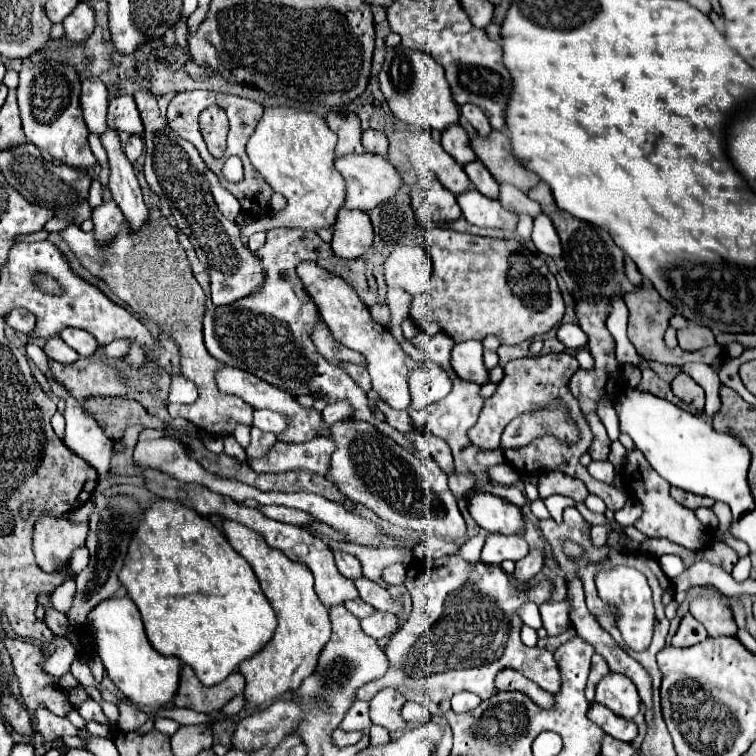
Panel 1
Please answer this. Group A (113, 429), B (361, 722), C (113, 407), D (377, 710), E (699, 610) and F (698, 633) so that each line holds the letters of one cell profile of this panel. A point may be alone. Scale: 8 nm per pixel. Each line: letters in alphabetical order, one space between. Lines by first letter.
A C
B
D
E
F

